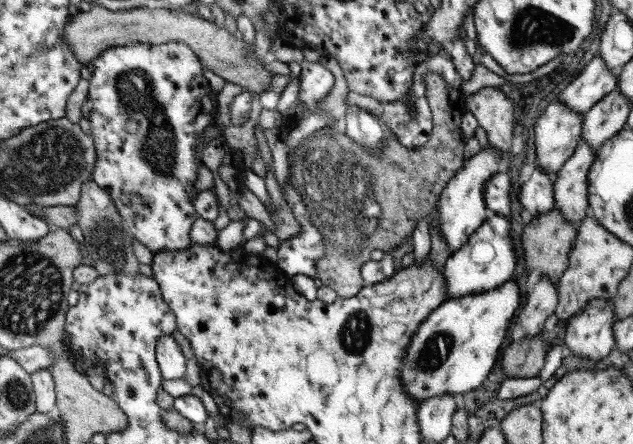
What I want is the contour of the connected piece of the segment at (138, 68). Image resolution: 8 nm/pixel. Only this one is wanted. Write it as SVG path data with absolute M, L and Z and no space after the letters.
M169 42L169 43L164 43L164 44L159 44L159 45L151 45L148 43L133 43L131 45L124 45L120 44L115 47L110 47L107 48L106 50L103 50L99 56L95 57L91 62L93 66L92 72L90 74L85 74L88 80L88 94L87 97L91 102L91 110L89 113L89 124L90 124L90 132L91 132L91 137L93 138L94 142L94 148L96 150L96 161L94 164L94 169L92 170L91 174L91 179L92 181L99 187L101 187L108 195L109 198L114 202L116 210L120 214L120 217L122 220L125 220L123 222L124 228L127 229L132 235L133 238L136 238L142 246L144 246L149 252L152 254L157 254L157 252L189 252L189 248L192 245L191 240L190 240L190 228L192 227L192 224L195 222L197 216L196 216L196 211L193 210L193 205L192 205L192 200L187 197L187 194L189 194L189 189L191 188L191 184L195 179L195 166L201 164L201 160L199 159L199 163L195 164L195 157L193 157L193 144L195 143L195 140L201 136L203 130L207 126L208 122L213 122L215 120L216 116L216 108L217 108L217 99L216 95L217 93L213 92L211 90L211 87L209 87L209 84L207 83L207 80L205 77L203 77L203 66L200 64L198 61L198 58L191 52L189 47L183 43L175 43L175 42Z

